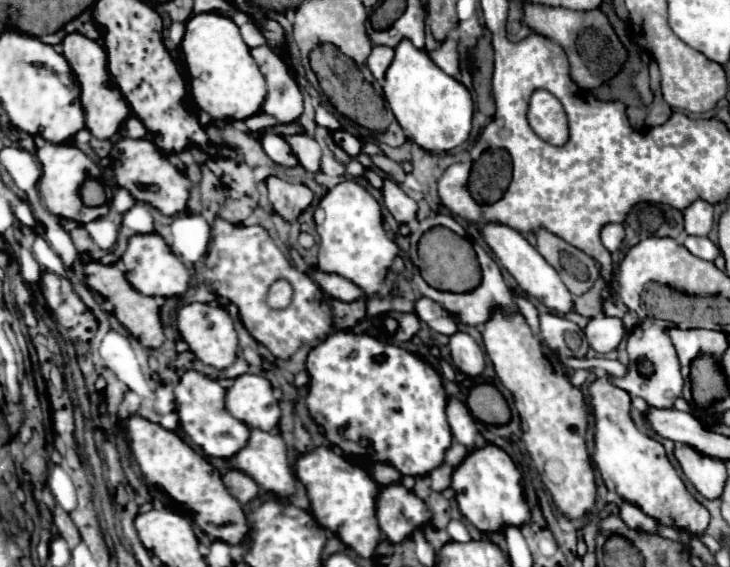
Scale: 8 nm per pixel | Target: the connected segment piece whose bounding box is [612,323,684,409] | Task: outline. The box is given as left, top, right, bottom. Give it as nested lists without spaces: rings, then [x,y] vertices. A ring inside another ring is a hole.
[[[646,323],[638,325],[628,335],[628,355],[632,359],[628,373],[622,379],[612,379],[612,383],[618,385],[620,389],[628,391],[630,395],[642,397],[652,407],[672,409],[674,401],[682,395],[684,379],[678,357],[676,357],[676,351],[674,351],[674,345],[670,341],[670,337],[664,333],[664,329],[652,327],[652,325],[646,325]],[[638,357],[650,357],[650,361],[654,361],[654,377],[650,377],[650,381],[642,381],[642,377],[638,377],[638,373],[634,373],[634,361],[638,361]]]

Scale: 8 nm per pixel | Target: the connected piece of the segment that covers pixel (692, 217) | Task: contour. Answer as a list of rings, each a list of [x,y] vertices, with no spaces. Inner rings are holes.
[[[696,199],[690,207],[684,209],[684,231],[688,235],[708,235],[712,229],[714,219],[712,219],[712,205]]]

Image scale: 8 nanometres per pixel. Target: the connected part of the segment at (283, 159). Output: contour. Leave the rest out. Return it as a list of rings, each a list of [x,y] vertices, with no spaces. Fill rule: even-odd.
[[[264,133],[260,139],[260,145],[274,163],[278,163],[282,167],[296,167],[298,165],[298,159],[294,157],[294,153],[292,153],[290,145],[284,141],[284,137],[274,135],[274,133]]]

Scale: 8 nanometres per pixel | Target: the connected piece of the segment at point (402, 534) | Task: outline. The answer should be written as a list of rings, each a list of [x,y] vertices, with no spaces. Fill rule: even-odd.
[[[398,483],[382,487],[376,501],[376,517],[388,541],[398,543],[422,529],[422,525],[430,521],[430,511],[426,509],[424,501]]]

